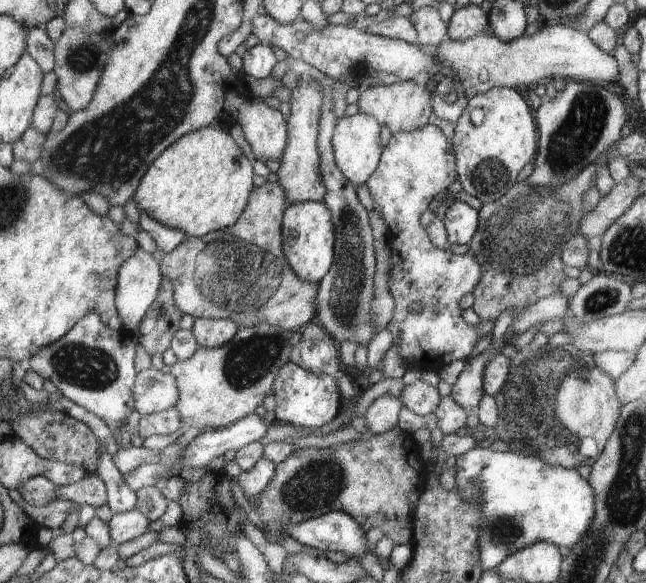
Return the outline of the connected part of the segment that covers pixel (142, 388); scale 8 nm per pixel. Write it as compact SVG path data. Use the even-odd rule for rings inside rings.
M153 368L138 372L137 387L134 389L134 411L142 414L142 417L174 408L178 398L180 392L172 374L163 374Z

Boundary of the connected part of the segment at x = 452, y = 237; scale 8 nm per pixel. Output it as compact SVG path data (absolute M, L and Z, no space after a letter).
M455 201L446 210L446 218L443 220L450 245L468 245L473 241L474 234L477 234L480 226L480 217L478 210L464 202Z

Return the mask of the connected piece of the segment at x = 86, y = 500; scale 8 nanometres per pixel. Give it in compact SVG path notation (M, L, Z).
M96 474L87 475L82 481L67 486L59 486L54 500L71 501L80 506L89 504L100 508L108 503L106 484Z

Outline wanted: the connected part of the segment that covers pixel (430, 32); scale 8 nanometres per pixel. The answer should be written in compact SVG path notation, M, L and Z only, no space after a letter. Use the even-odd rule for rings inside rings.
M424 6L414 10L409 17L416 32L418 32L419 46L433 49L447 37L449 27L442 21L438 8Z

